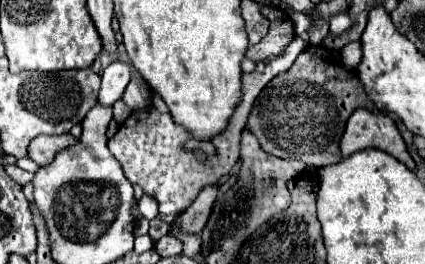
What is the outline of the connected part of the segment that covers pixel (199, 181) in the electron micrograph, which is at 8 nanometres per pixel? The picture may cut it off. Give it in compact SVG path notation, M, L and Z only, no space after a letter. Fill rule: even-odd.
M292 41L280 55L258 63L256 71L242 75L242 101L236 107L228 129L222 135L212 139L218 155L208 157L206 163L200 163L192 151L182 149L182 143L186 139L190 139L190 135L180 125L174 123L166 103L158 95L154 95L150 111L134 111L126 119L126 123L120 125L118 133L108 141L108 149L120 161L128 181L132 185L140 185L146 195L154 197L160 205L160 213L178 213L180 209L182 211L188 209L204 185L218 183L224 175L228 175L232 171L232 167L236 165L236 161L240 157L240 133L246 127L248 115L252 111L252 105L254 105L258 93L266 87L266 83L270 79L288 71L290 65L294 63L294 59L298 57L298 53L306 49L306 45L308 43Z

